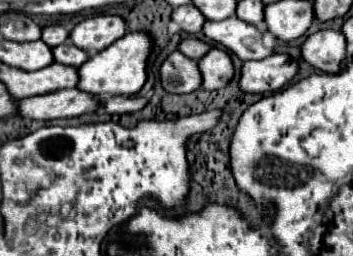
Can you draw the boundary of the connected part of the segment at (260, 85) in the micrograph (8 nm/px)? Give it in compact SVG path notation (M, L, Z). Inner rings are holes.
M274 53L260 61L246 61L240 69L238 87L244 93L272 93L282 89L298 71L288 55Z

